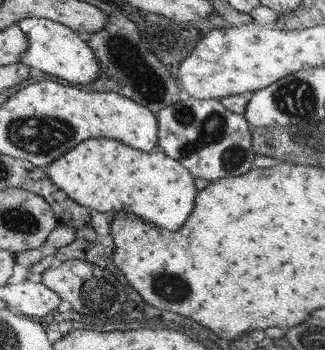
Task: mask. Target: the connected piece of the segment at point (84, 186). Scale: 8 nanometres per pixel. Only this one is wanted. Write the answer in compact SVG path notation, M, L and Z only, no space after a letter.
M91 138L71 148L44 170L51 183L91 212L111 216L124 211L160 228L177 231L194 210L193 176L179 161L158 149L144 152L114 139Z

